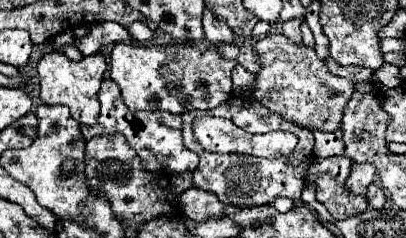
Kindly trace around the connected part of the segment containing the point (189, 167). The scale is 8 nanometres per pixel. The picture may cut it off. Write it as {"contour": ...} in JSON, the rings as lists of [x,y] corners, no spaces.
{"contour":[[[110,80],[102,82],[102,88],[98,92],[98,100],[100,100],[100,106],[102,106],[98,122],[94,126],[82,126],[82,136],[86,140],[120,132],[120,134],[126,136],[130,148],[134,148],[136,154],[140,156],[146,172],[172,178],[176,174],[186,174],[186,172],[196,170],[198,154],[194,154],[190,150],[184,150],[182,134],[180,134],[180,116],[178,114],[130,112],[130,110],[126,110],[126,106],[122,102],[122,96],[118,94],[118,86],[114,86],[114,82],[110,82]]]}

